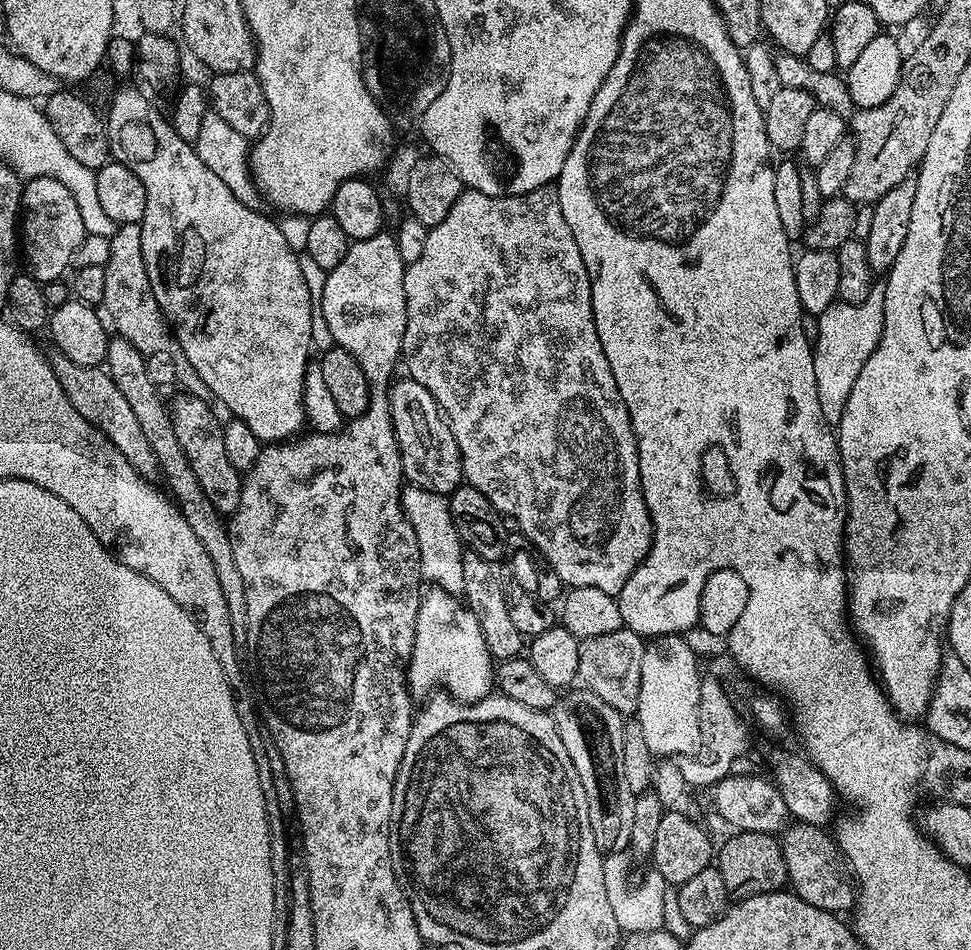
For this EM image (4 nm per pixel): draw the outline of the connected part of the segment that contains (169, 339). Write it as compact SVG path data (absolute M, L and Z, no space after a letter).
M140 224L119 225L110 238L110 258L103 267L106 274L102 308L113 328L145 357L162 354L174 348L174 337L161 308L150 289L149 275L144 262L144 231Z

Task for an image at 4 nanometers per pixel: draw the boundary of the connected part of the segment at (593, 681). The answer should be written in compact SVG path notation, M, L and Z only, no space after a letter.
M620 627L613 633L599 634L580 640L578 650L578 680L587 691L593 692L606 706L618 710L620 715L628 718L635 713L638 706L638 690L642 686L642 654L645 637Z

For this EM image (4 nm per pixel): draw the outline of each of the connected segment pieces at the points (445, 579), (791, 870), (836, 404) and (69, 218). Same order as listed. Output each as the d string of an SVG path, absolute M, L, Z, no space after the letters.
M408 484L401 491L401 500L403 512L414 527L415 537L418 538L421 577L427 583L440 587L452 596L461 597L465 588L462 569L464 547L460 535L454 528L447 497Z
M792 822L785 827L782 835L779 837L782 858L786 858L786 874L788 875L788 884L791 891L795 892L802 902L810 902L810 906L818 906L818 910L844 914L848 907L854 904L854 884L851 879L840 869L842 865L842 856L838 851L838 845L831 835L824 833L825 829L817 824L801 824Z
M873 283L870 298L866 302L835 302L818 317L818 340L812 346L814 378L818 386L818 402L822 405L822 418L826 418L828 424L836 426L842 418L842 410L846 410L846 398L850 398L850 390L854 387L858 374L862 374L862 366L866 366L866 358L874 354L880 341L884 325L883 283Z
M38 178L27 181L22 188L22 244L28 247L27 271L45 285L59 281L76 259L78 246L82 244L87 232L82 223L82 214L74 196L62 182L54 178Z

